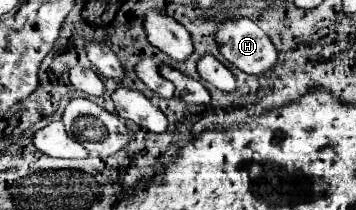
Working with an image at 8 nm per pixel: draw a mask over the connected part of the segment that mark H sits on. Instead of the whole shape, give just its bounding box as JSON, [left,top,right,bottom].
[216,17,278,75]

